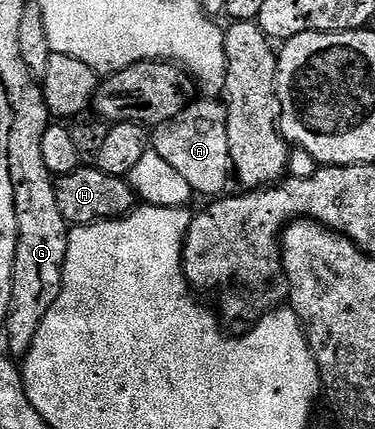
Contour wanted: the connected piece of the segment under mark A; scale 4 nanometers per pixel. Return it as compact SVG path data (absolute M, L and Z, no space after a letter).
M219 100L192 101L173 120L165 120L153 130L153 149L159 153L161 160L173 164L185 180L189 180L192 191L198 195L211 194L219 196L224 193L227 181L232 181L233 167L229 150L229 124L227 108Z

